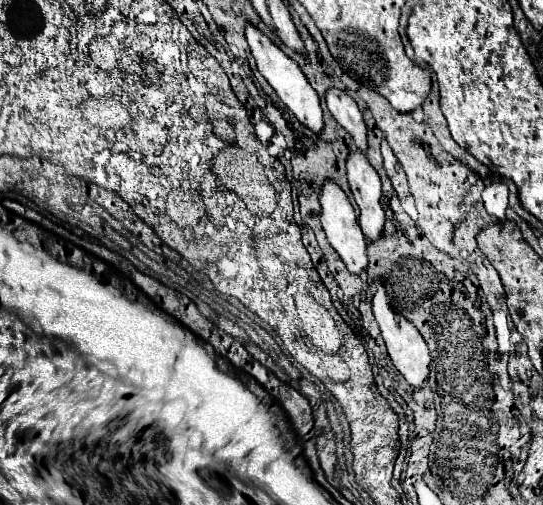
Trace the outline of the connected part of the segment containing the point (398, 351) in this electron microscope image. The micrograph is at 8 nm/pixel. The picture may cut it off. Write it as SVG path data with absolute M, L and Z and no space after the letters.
M381 281L375 283L377 285L377 293L373 297L373 313L375 313L375 319L381 327L381 335L385 339L385 345L387 345L387 353L395 365L395 369L407 379L407 383L415 389L421 389L423 383L427 381L429 377L429 365L431 365L431 355L429 355L429 347L427 343L423 341L421 333L405 319L401 317L393 307L391 307L391 299L387 297L385 289L381 287Z

